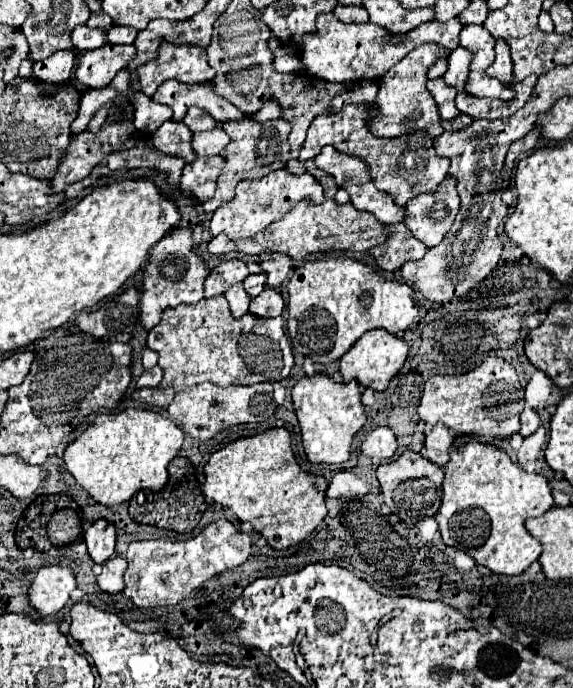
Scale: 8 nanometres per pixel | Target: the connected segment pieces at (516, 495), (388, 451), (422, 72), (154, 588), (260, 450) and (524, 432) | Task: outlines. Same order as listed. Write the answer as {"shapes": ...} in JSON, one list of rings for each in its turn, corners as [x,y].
{"shapes":[[[[469,440],[451,450],[441,488],[443,500],[435,520],[447,546],[459,548],[473,556],[477,564],[507,576],[525,572],[539,558],[541,544],[525,530],[523,522],[531,516],[545,514],[553,506],[547,478],[523,470],[495,444]]],[[[379,426],[379,428],[373,428],[365,436],[361,450],[369,458],[379,458],[379,460],[381,458],[393,458],[395,450],[397,450],[397,440],[387,426]]],[[[423,44],[415,48],[415,52],[407,54],[383,80],[379,80],[379,94],[377,94],[377,108],[381,116],[377,116],[371,126],[377,136],[399,136],[413,130],[427,130],[431,138],[443,132],[439,110],[435,108],[433,96],[427,92],[427,68],[435,64],[435,56],[439,56],[439,48],[435,44]]],[[[229,520],[211,522],[203,532],[185,542],[171,540],[135,540],[129,544],[125,558],[129,562],[125,572],[125,586],[131,588],[131,600],[139,608],[175,606],[205,580],[247,562],[251,554],[251,538],[239,532]]],[[[285,428],[237,438],[205,464],[203,494],[207,502],[219,502],[241,522],[249,522],[271,548],[283,550],[305,540],[327,516],[327,480],[303,472],[291,450],[291,434]]],[[[525,406],[525,410],[521,412],[521,436],[529,436],[537,430],[539,426],[539,414],[535,412],[535,408],[531,406]]]]}

